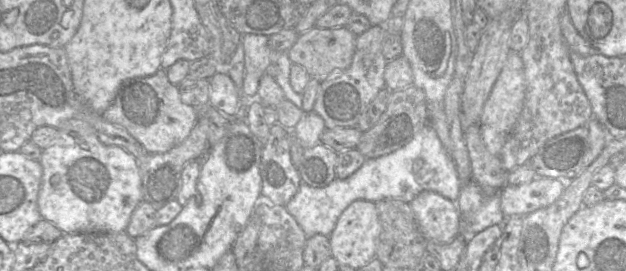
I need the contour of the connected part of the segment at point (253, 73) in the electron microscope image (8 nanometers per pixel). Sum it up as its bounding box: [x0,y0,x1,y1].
[240,34,302,108]

